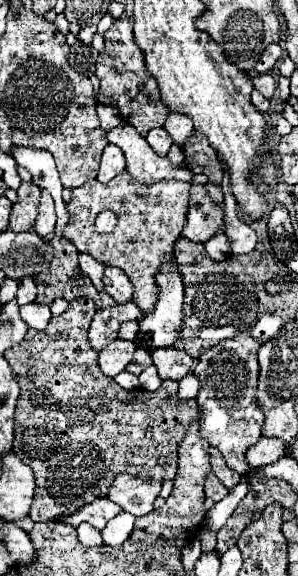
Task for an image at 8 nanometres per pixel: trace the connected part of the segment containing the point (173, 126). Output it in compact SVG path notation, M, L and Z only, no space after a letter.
M170 112L168 118L166 118L164 128L166 128L168 134L172 136L172 140L174 140L176 144L180 144L180 146L184 146L184 142L186 142L188 136L190 136L190 132L194 130L192 118L186 116L186 114L182 114L182 112Z

